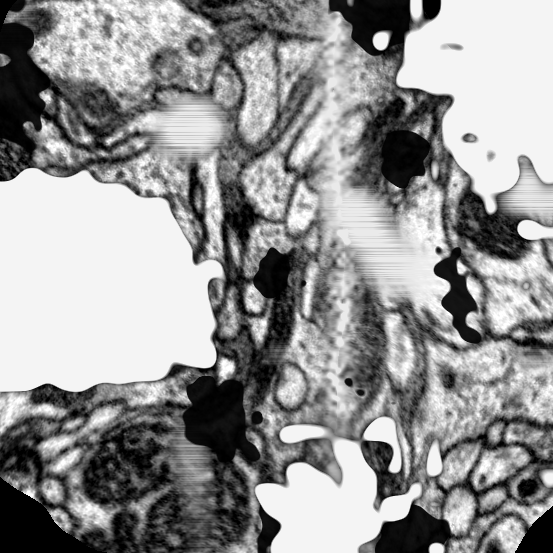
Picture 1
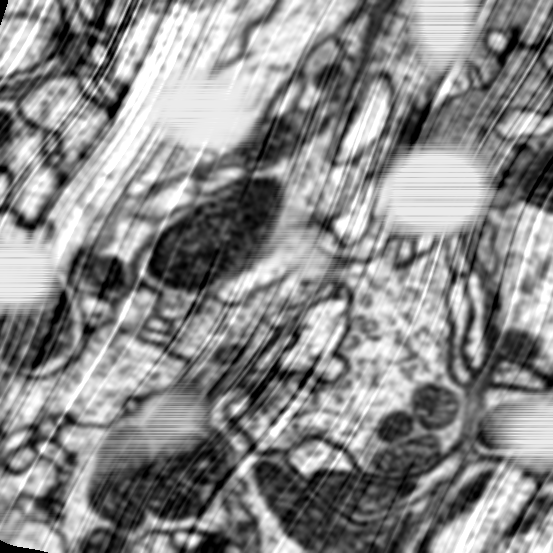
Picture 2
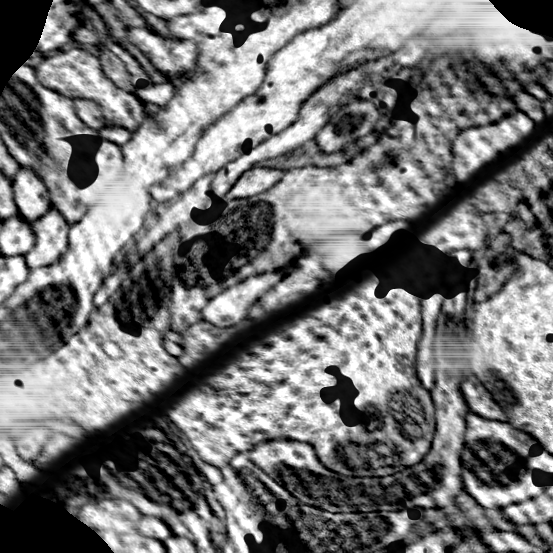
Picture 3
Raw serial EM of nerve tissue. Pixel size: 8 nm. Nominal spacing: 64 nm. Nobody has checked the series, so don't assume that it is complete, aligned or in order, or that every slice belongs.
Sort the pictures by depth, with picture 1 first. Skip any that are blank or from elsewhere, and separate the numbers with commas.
1, 2, 3

